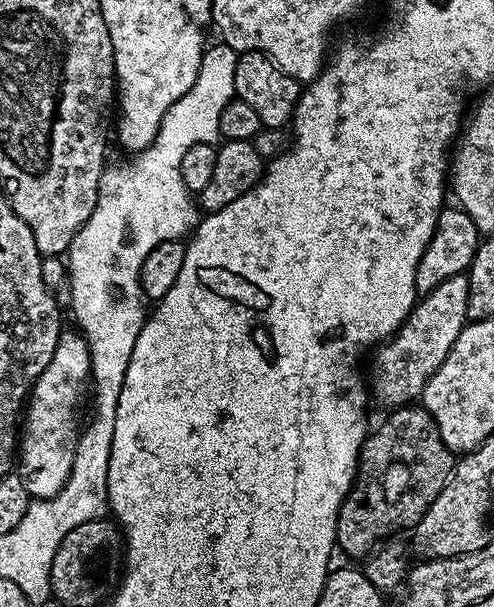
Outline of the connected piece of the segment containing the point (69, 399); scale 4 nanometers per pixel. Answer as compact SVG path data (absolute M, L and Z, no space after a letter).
M63 331L58 337L56 351L36 379L24 406L24 420L20 425L20 452L16 457L16 471L24 479L31 498L55 497L68 483L72 471L74 452L78 446L80 424L78 408L82 405L82 392L87 392L91 380L90 348L81 332Z

